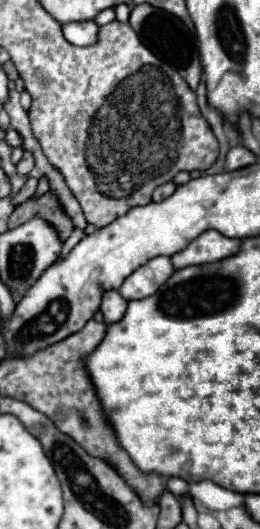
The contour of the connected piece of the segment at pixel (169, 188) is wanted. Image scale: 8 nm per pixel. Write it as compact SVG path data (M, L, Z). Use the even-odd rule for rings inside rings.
M165 182L165 184L161 184L161 186L157 186L155 188L155 192L153 192L153 200L155 202L161 202L163 198L167 198L167 196L171 196L173 192L175 192L175 182Z

